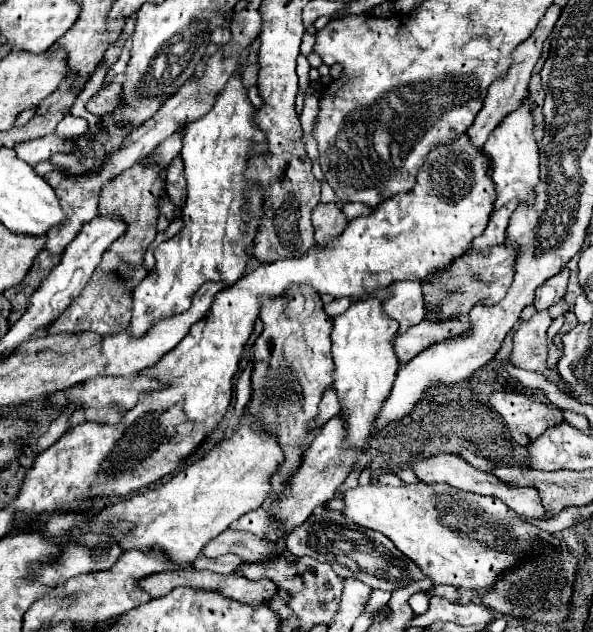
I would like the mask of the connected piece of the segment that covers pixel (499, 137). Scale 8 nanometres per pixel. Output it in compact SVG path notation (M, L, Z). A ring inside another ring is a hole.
M524 99L522 109L516 109L514 113L510 113L510 117L506 117L506 121L502 121L498 129L494 129L494 135L490 135L486 145L482 147L482 151L490 159L490 179L494 181L494 187L496 187L494 211L504 207L508 201L532 205L536 199L534 189L540 183L540 171L538 171L540 157L538 157L538 147L536 147L532 129L534 129L534 119L530 115L528 99Z

